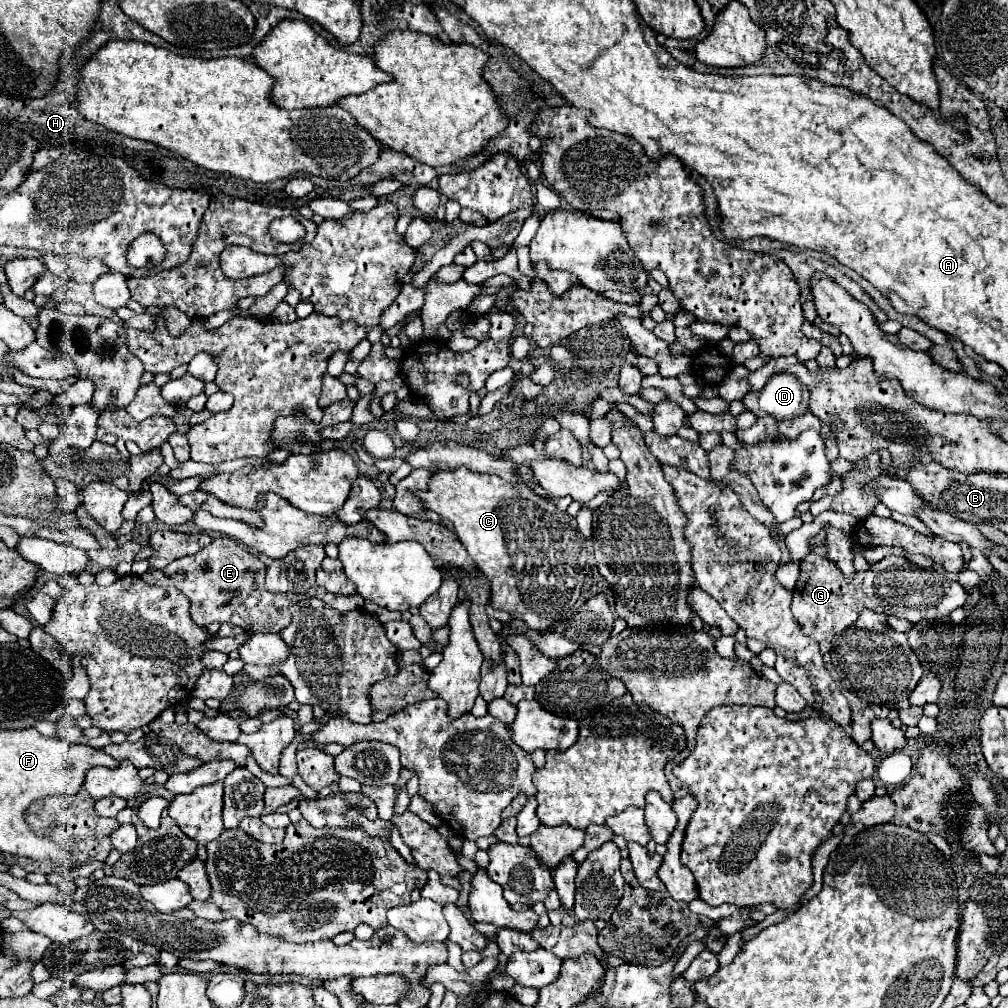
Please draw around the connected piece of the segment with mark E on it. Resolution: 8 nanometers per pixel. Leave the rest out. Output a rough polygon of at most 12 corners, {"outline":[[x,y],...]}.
{"outline":[[232,537],[160,571],[200,627],[280,633],[294,595],[264,587],[266,567]]}

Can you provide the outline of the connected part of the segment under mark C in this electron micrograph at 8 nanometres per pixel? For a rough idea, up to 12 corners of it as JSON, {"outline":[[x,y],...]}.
{"outline":[[434,471],[494,609],[540,631],[596,567],[572,515],[526,483]]}

